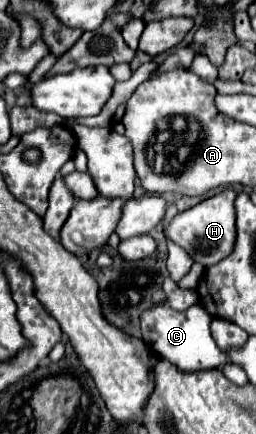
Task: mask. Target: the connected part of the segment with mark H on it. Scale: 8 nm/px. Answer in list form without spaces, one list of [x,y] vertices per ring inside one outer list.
[[[233,189],[221,191],[215,197],[205,199],[203,203],[179,213],[167,227],[167,235],[177,245],[181,245],[193,257],[193,261],[205,267],[219,263],[233,251],[233,245],[235,245],[235,205],[233,205],[235,199],[237,199],[237,193]]]

